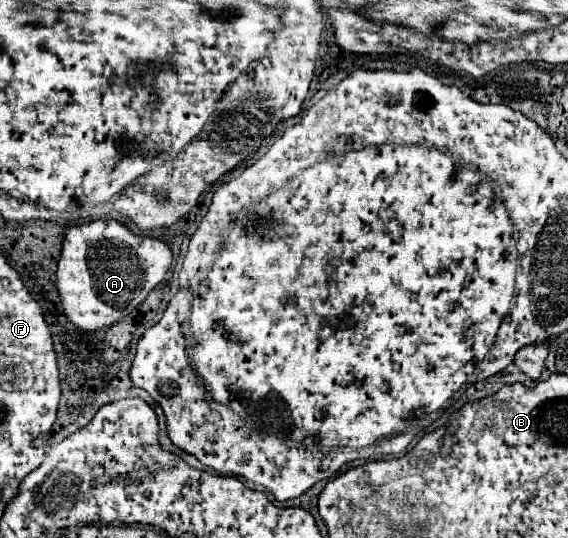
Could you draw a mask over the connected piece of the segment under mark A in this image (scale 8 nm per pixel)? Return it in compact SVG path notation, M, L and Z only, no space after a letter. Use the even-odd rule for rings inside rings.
M92 220L68 228L58 260L58 290L68 320L82 330L100 330L132 312L172 268L174 254L160 238L132 232L120 220Z

